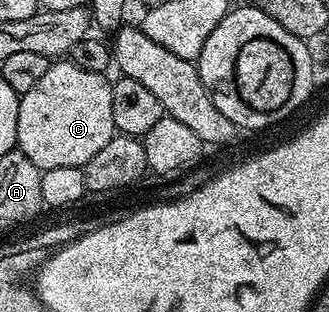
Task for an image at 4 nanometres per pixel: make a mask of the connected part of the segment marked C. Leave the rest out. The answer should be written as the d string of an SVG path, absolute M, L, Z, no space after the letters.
M69 58L59 59L51 63L48 74L32 86L32 90L21 93L20 118L16 122L18 135L17 151L36 162L36 166L43 172L56 170L60 166L72 166L85 169L86 164L96 153L104 150L114 135L114 119L112 118L112 83L103 73L92 70L80 70Z

